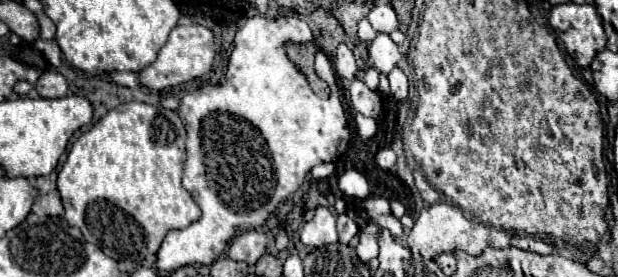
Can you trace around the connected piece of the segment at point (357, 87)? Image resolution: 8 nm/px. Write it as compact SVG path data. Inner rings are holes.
M355 79L351 83L349 93L351 93L351 103L359 113L367 117L377 117L381 113L381 95L377 91L371 91L361 79Z

